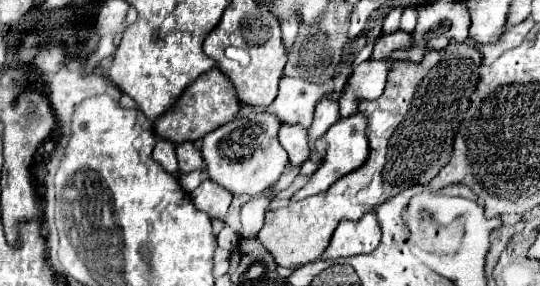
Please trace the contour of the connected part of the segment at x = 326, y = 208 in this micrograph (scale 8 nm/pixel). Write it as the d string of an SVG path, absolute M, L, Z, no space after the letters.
M456 41L444 51L430 51L420 65L396 61L382 97L360 103L360 113L368 117L370 157L366 165L338 179L322 195L266 213L266 225L260 229L258 239L274 255L276 263L298 269L318 261L340 219L360 219L404 189L428 183L450 159L456 129L480 79L480 63L482 55L476 47Z

